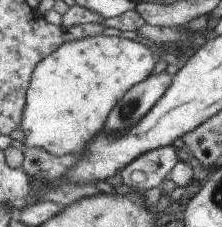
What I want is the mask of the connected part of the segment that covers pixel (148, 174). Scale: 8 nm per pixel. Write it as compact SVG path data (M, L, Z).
M166 146L154 152L146 152L138 160L134 160L128 168L122 170L124 184L130 186L134 194L144 194L154 186L160 186L164 180L168 180L170 170L178 164L174 150L174 146Z

